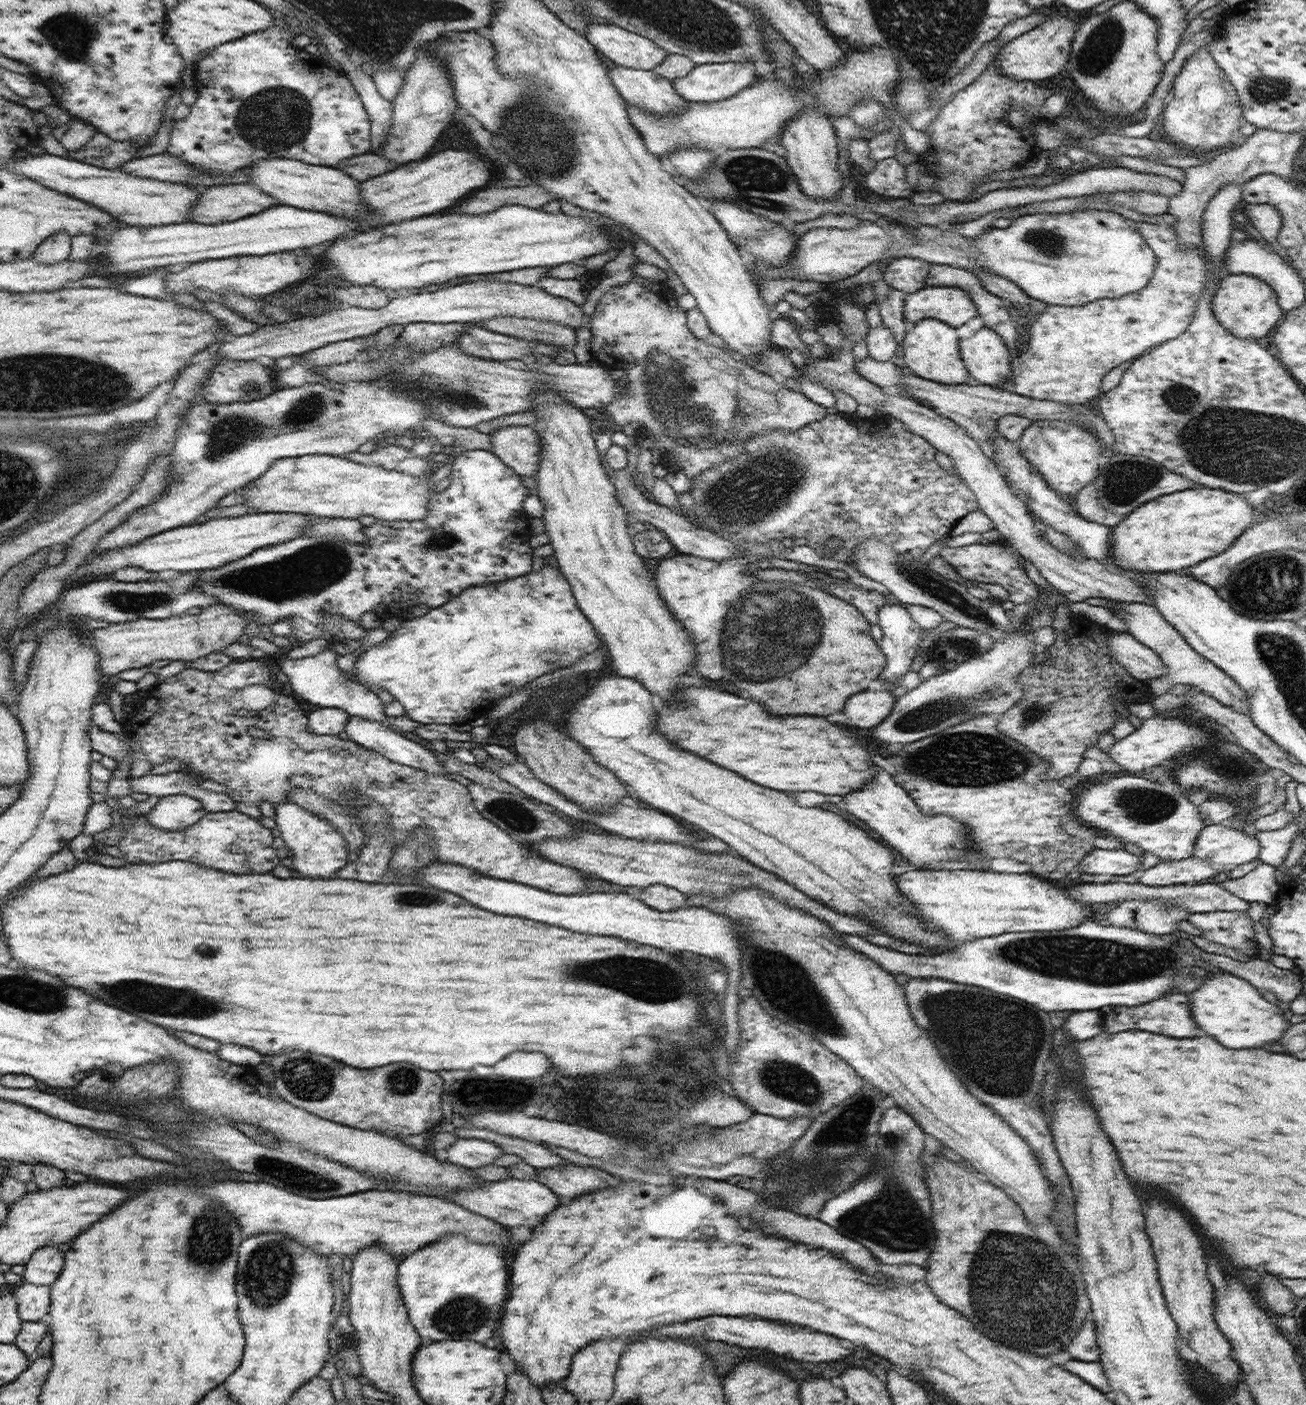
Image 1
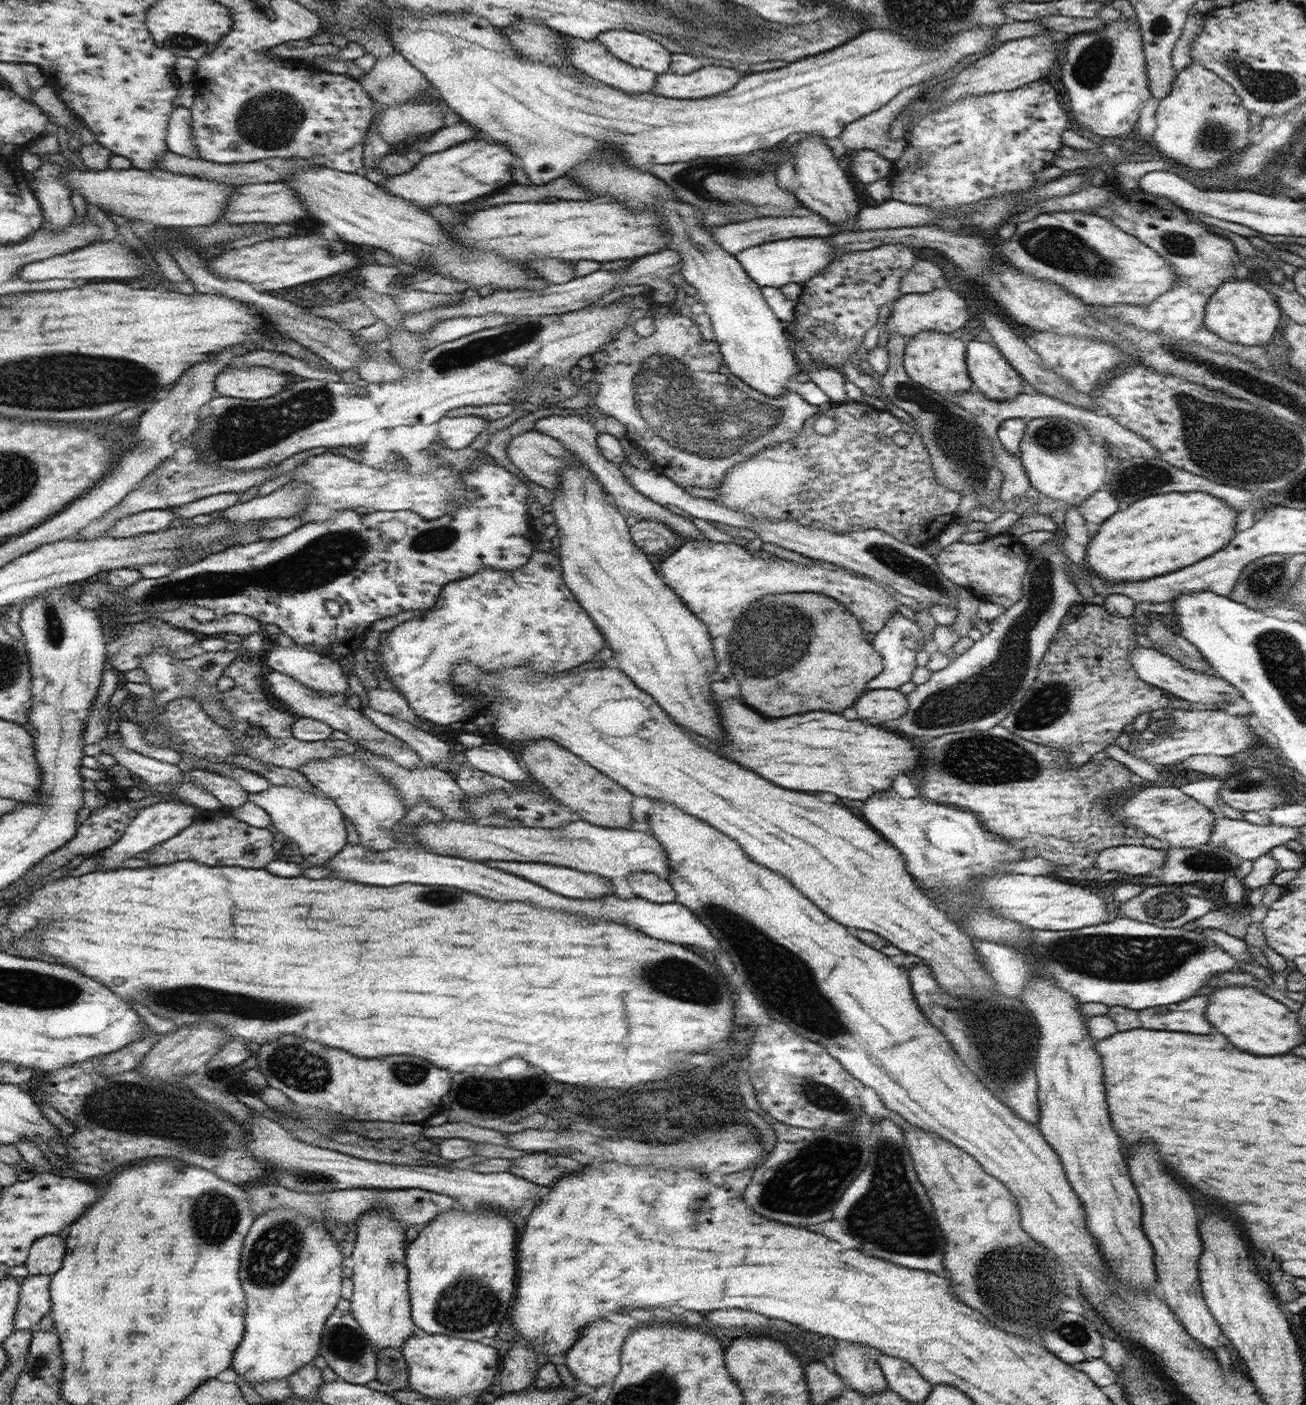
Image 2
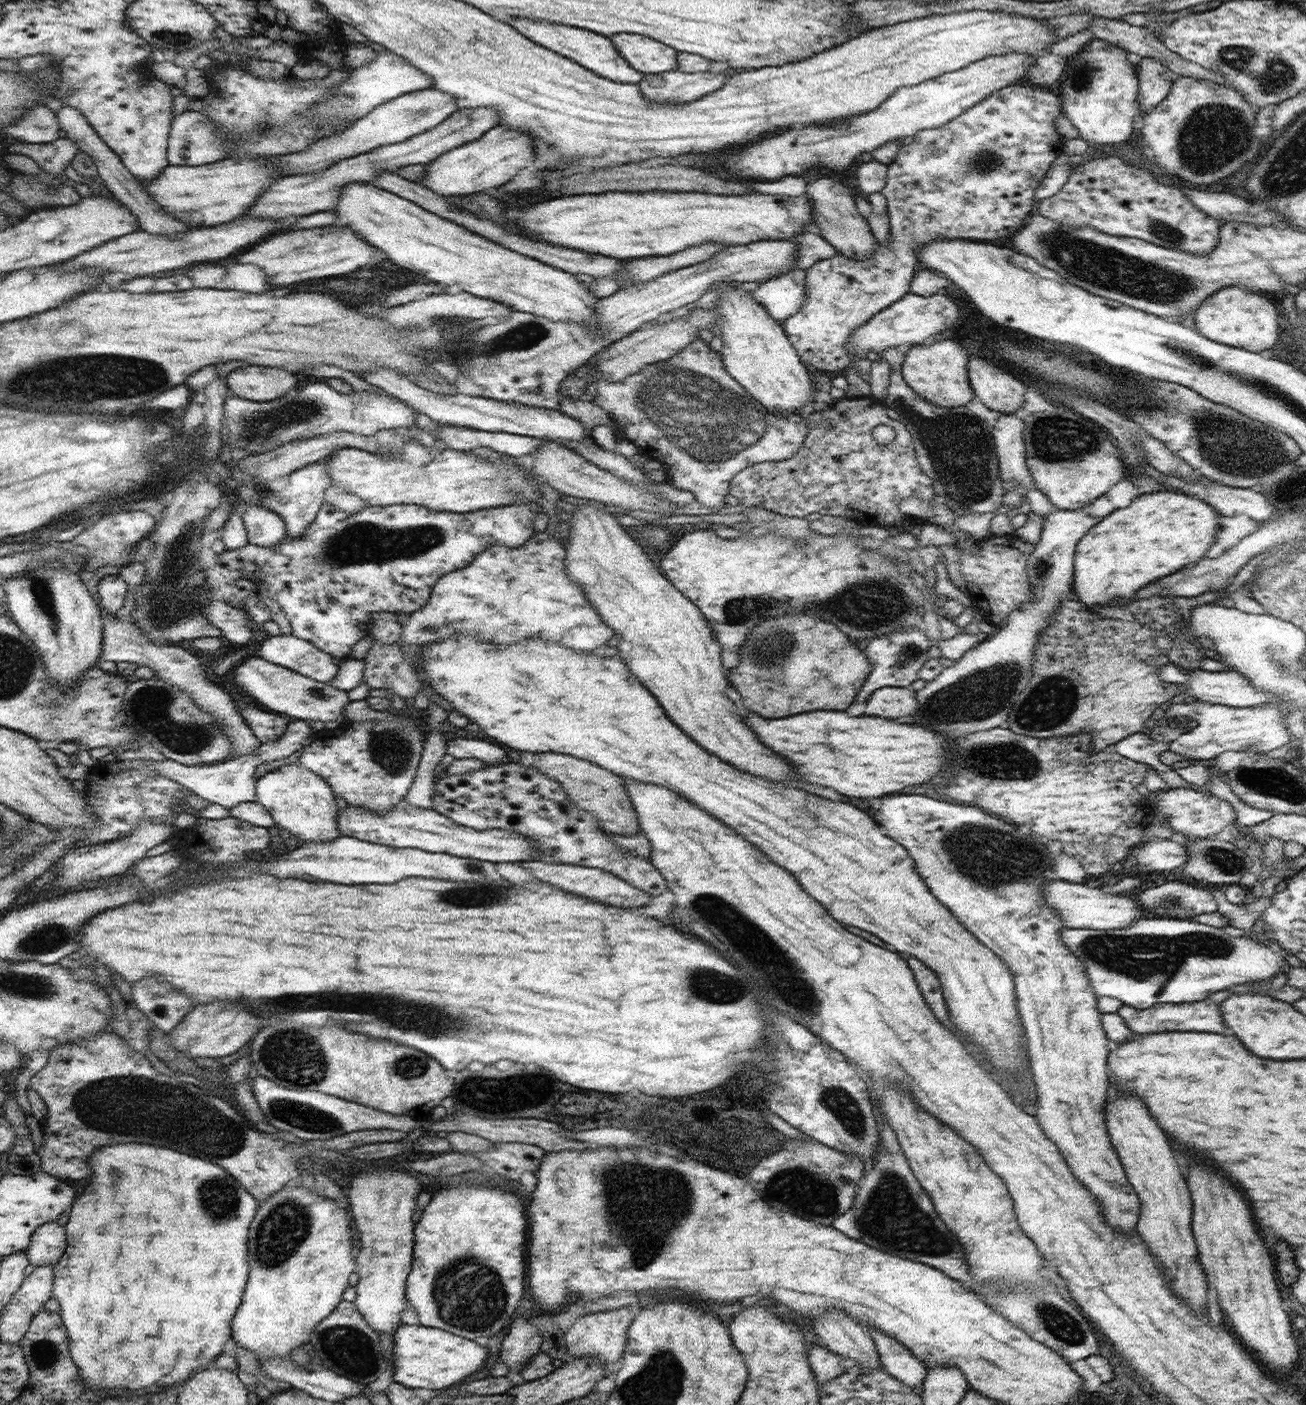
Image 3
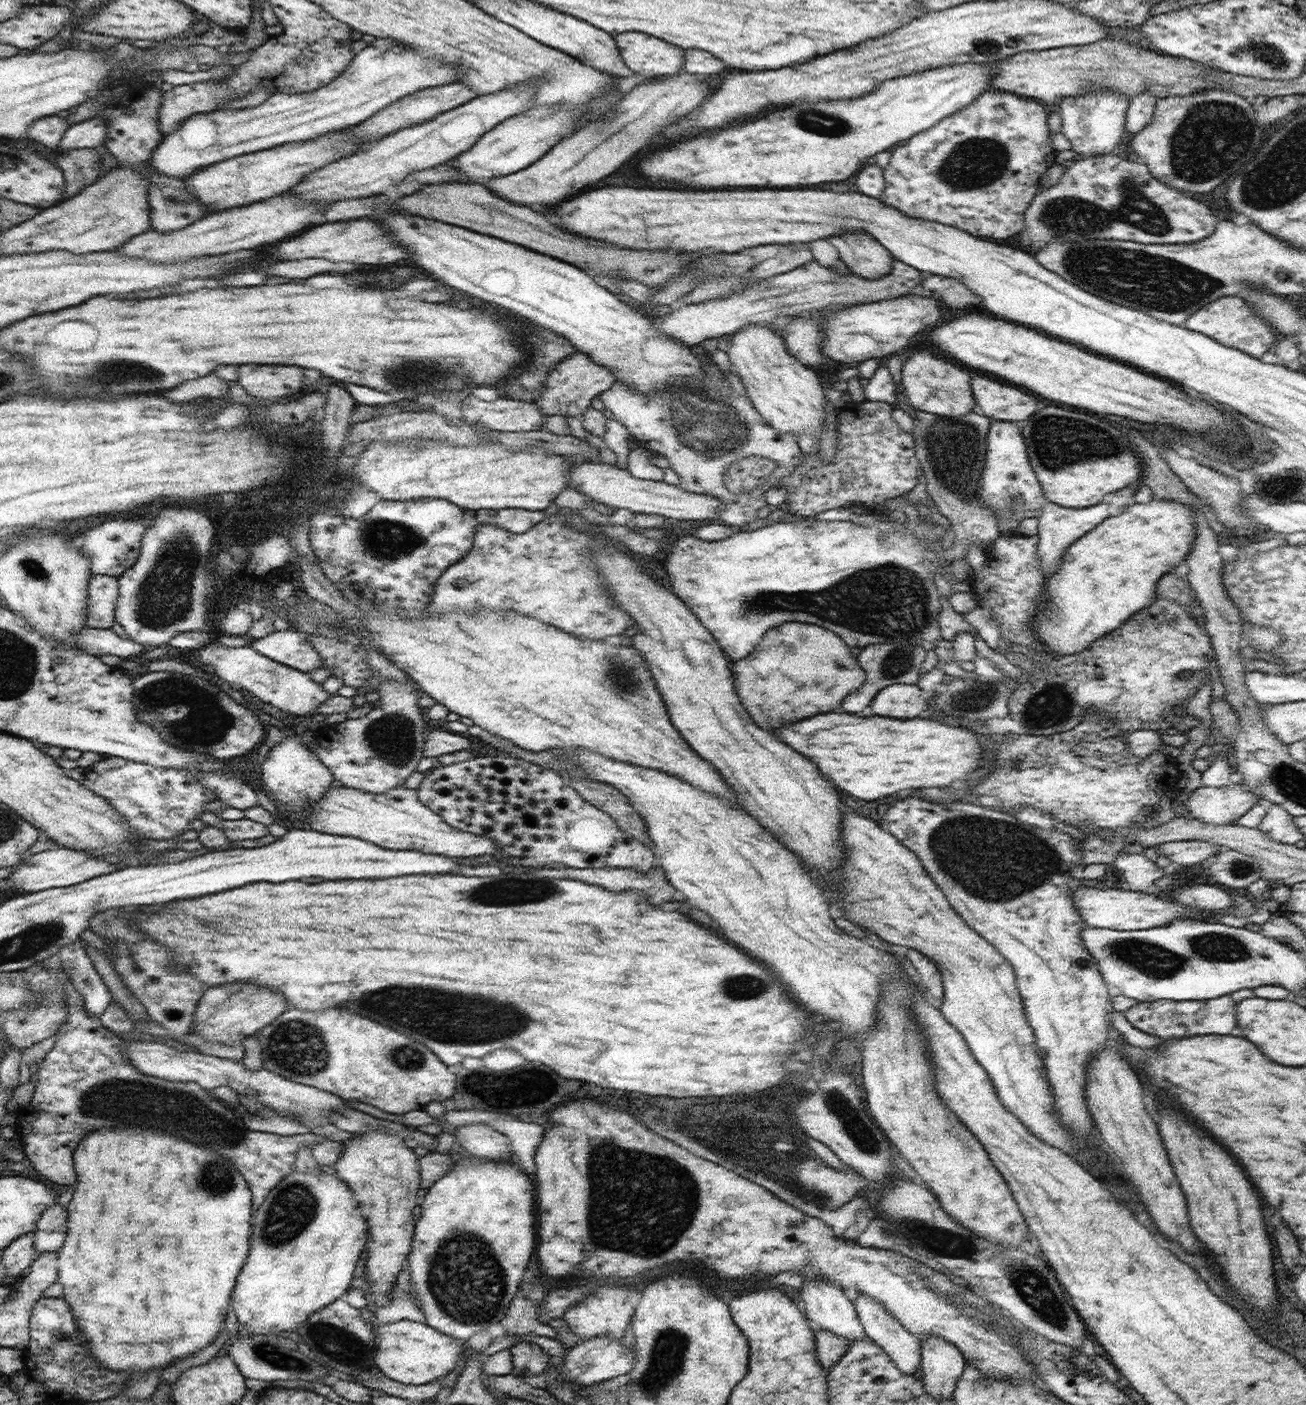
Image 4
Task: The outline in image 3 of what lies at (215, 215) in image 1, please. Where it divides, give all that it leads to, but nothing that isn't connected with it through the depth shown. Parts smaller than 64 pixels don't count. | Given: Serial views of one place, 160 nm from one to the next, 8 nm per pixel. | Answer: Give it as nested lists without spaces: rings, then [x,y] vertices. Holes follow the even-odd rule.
[[[492,107],[458,109],[436,128],[411,136],[403,142],[380,146],[364,154],[345,158],[322,172],[282,176],[268,190],[264,190],[262,196],[256,198],[256,202],[250,206],[248,214],[282,220],[282,218],[288,218],[288,216],[306,216],[306,214],[314,214],[314,212],[334,210],[343,186],[348,183],[365,182],[373,184],[373,178],[383,170],[396,173],[403,166],[429,164],[441,154],[454,150],[455,147],[478,140],[488,130],[499,124],[499,117],[498,111],[494,111]]]

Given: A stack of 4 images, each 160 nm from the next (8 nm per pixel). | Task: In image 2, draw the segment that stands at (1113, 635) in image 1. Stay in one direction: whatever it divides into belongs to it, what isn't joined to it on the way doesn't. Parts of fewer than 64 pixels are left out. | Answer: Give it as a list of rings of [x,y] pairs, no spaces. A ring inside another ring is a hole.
[[[1136,645],[1131,654],[1131,663],[1135,673],[1144,682],[1164,689],[1168,693],[1170,692],[1172,695],[1186,700],[1188,703],[1214,704],[1219,707],[1226,704],[1228,700],[1238,700],[1238,698],[1243,697],[1235,686],[1232,686],[1215,673],[1209,674],[1190,670],[1187,666],[1174,660],[1170,655],[1165,655],[1152,648]]]

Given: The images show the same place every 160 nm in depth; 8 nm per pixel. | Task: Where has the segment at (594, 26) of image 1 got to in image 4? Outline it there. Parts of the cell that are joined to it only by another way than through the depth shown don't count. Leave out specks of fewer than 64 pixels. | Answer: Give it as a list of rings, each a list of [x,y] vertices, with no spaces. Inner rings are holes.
[[[636,31],[622,32],[614,37],[626,66],[636,74],[661,78],[683,71],[685,50],[672,46],[671,42]]]

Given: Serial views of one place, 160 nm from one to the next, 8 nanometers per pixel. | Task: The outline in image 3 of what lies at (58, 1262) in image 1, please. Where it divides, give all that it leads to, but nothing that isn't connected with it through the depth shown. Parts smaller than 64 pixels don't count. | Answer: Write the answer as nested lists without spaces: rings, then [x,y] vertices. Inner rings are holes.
[[[57,1221],[41,1224],[33,1233],[30,1244],[27,1248],[29,1264],[42,1266],[44,1264],[54,1264],[61,1259],[66,1248],[66,1230]]]

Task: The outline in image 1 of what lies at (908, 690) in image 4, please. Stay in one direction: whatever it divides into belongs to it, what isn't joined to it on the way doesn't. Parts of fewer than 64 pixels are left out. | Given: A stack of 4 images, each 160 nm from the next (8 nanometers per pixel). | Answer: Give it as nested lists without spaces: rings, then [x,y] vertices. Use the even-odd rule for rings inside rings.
[[[866,690],[848,698],[844,708],[848,716],[846,724],[858,726],[858,728],[872,728],[872,726],[878,726],[892,712],[897,700],[892,691],[876,690],[878,692]]]

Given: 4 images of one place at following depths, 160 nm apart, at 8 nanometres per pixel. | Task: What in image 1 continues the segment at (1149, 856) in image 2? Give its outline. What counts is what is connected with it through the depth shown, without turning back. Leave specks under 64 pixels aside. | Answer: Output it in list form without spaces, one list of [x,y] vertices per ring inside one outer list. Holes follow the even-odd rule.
[[[1094,848],[1077,864],[1081,873],[1106,874],[1109,877],[1136,874],[1140,857],[1124,850],[1100,850]]]

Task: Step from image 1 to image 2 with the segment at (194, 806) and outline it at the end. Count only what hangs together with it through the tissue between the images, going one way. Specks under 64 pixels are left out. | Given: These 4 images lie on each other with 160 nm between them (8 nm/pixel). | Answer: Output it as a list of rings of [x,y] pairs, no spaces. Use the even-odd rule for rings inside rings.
[[[158,801],[150,806],[142,807],[138,810],[132,822],[126,827],[123,836],[112,846],[104,849],[103,853],[96,855],[96,857],[103,856],[103,859],[99,860],[100,866],[96,868],[102,868],[102,870],[116,870],[116,868],[120,868],[120,864],[124,859],[134,857],[138,852],[149,851],[153,846],[174,838],[176,834],[184,830],[184,827],[190,826],[194,819],[202,813],[201,811],[192,807],[192,805],[180,801]]]

